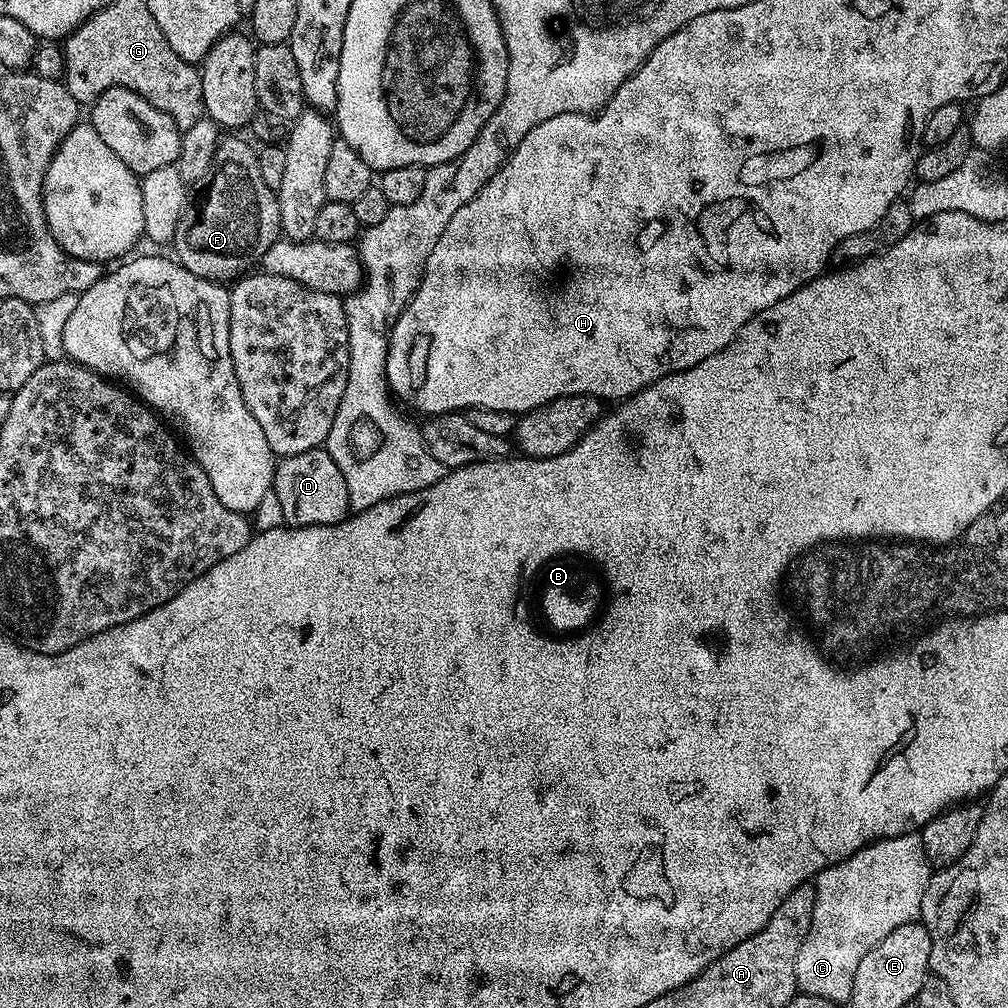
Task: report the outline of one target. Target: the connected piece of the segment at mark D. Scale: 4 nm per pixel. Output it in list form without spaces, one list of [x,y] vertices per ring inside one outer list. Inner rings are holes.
[[[323,447],[311,448],[300,454],[283,457],[277,463],[276,477],[272,479],[274,500],[280,507],[280,516],[285,525],[322,526],[337,524],[350,515],[348,491],[344,472],[338,470],[338,462]]]

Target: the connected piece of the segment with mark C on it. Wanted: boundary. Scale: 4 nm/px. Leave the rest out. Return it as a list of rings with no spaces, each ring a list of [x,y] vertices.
[[[907,832],[885,840],[877,838],[873,844],[850,854],[850,858],[819,872],[814,881],[814,918],[796,959],[797,989],[806,996],[830,998],[830,1002],[837,1006],[847,1005],[854,990],[854,973],[858,971],[864,955],[870,954],[870,950],[874,950],[874,946],[878,946],[878,942],[882,942],[882,938],[887,938],[898,926],[915,924],[920,920],[922,894],[926,894],[933,871],[934,865],[928,860],[922,838],[916,832]]]

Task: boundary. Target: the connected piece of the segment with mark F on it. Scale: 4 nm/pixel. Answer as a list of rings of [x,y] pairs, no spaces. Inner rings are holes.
[[[221,139],[216,146],[216,152],[213,154],[212,162],[205,170],[204,176],[198,178],[196,182],[189,187],[188,197],[184,203],[184,209],[182,210],[182,218],[178,218],[178,230],[174,234],[172,244],[174,245],[174,249],[176,248],[176,253],[174,253],[175,259],[183,268],[190,270],[190,274],[217,282],[235,281],[237,278],[245,275],[245,273],[254,266],[251,266],[251,264],[256,263],[257,265],[263,259],[266,250],[270,248],[275,240],[281,239],[280,202],[277,193],[270,186],[266,186],[266,182],[262,179],[262,170],[258,170],[258,158],[256,154],[257,149],[255,147],[251,148],[244,140]]]

